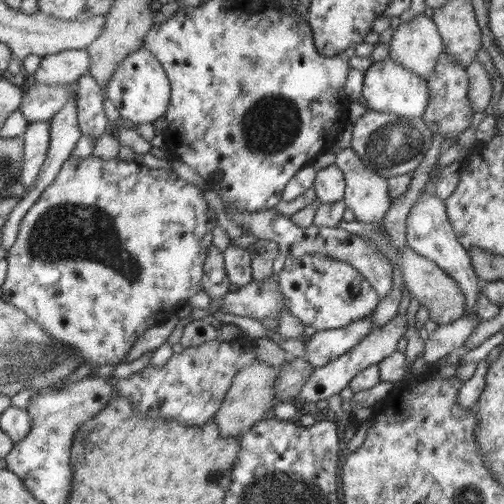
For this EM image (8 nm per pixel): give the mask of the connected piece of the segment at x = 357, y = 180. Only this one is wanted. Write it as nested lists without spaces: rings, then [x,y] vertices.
[[[352,148],[339,151],[335,165],[345,178],[343,201],[354,213],[356,221],[382,224],[392,204],[387,179],[366,168]]]

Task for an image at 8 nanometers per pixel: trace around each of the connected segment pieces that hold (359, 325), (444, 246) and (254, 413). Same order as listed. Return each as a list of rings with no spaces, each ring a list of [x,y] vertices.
[[[372,314],[340,328],[316,331],[305,343],[304,358],[314,369],[328,364],[332,359],[336,360],[368,336],[371,322],[373,322]]]
[[[434,193],[426,198],[418,199],[417,203],[411,208],[411,214],[407,223],[406,244],[414,252],[435,262],[446,274],[449,274],[458,284],[465,296],[465,314],[475,313],[477,296],[483,288],[483,282],[474,272],[470,255],[460,242],[450,224],[445,201],[437,197]]]
[[[254,361],[250,366],[241,368],[235,375],[221,407],[215,414],[214,422],[222,437],[238,437],[250,430],[262,418],[269,418],[272,406],[275,406],[275,382],[279,370],[262,361]]]

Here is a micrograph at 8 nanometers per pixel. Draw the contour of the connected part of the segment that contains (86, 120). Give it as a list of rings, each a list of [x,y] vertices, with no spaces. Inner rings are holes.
[[[89,72],[76,81],[77,119],[81,133],[98,139],[108,131],[109,120],[104,114],[105,92]]]

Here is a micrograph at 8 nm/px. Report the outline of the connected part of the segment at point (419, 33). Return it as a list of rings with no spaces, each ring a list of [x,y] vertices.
[[[425,14],[396,28],[388,46],[388,58],[426,81],[434,74],[436,63],[445,51],[436,24]]]

